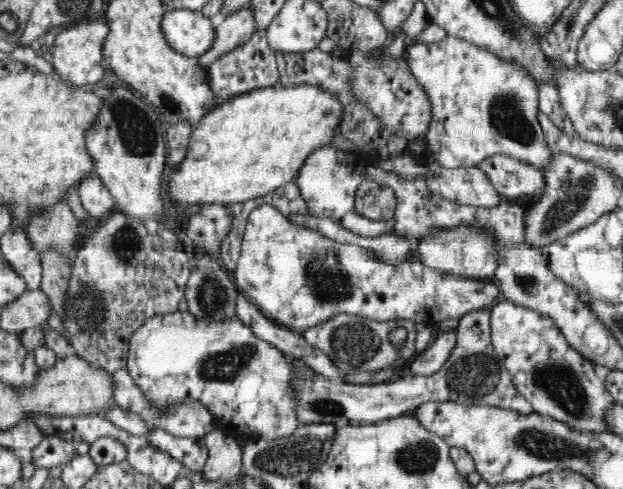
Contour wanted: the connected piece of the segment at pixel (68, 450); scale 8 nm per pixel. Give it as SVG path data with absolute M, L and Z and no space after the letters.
M45 436L43 441L32 449L31 458L35 467L60 470L71 461L76 454L76 443L54 437Z

